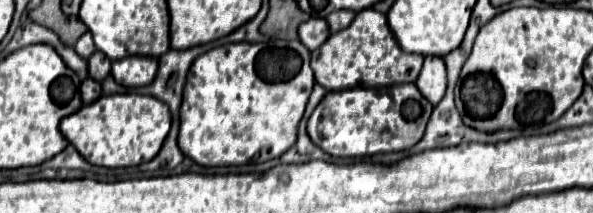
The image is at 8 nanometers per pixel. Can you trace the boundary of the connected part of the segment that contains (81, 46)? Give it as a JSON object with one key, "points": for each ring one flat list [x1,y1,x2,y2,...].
{"points":[[86,32,84,36,80,36,80,40,76,42,74,50,76,50,82,58,88,58,88,56,96,50,96,46,94,46,94,42,92,42,92,34,90,34,90,32]]}

